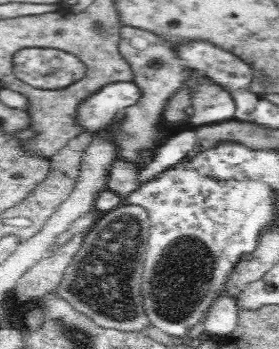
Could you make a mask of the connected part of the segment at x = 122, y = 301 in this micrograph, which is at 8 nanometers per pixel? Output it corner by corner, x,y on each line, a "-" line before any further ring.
121,205
108,213
101,214
98,220
86,230
82,244
67,264
64,276
54,290
55,296
70,303
74,310
90,317
102,328
124,332
143,331
149,324
143,311
141,282
150,227
148,212
146,208
140,206

